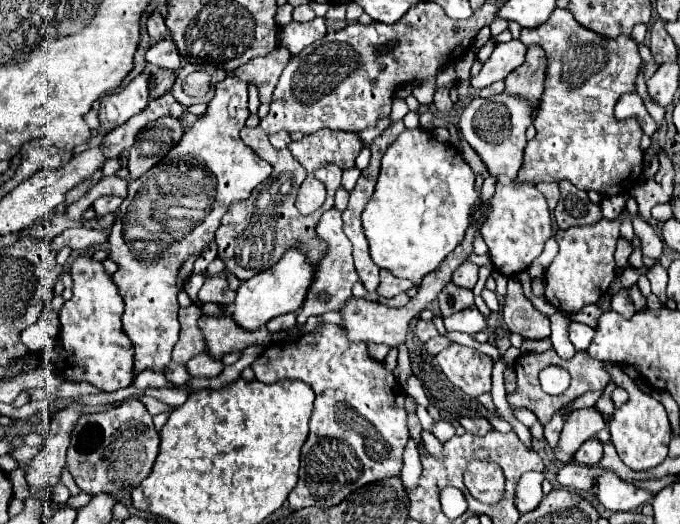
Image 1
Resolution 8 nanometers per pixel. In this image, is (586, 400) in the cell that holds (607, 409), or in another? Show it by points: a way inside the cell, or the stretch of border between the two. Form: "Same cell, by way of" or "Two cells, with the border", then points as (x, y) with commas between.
Two cells, with the border (595, 407), (595, 404), (597, 404), (604, 390)

